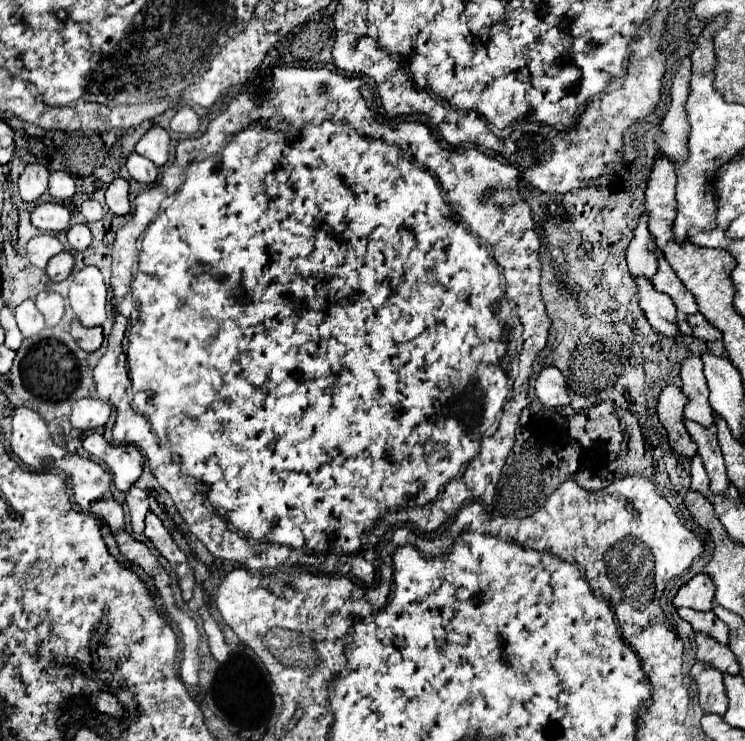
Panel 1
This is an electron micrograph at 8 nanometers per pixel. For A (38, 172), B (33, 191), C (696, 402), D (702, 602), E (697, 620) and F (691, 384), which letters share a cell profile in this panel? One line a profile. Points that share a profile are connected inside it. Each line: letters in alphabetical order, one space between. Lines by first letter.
A B
C F
D
E

